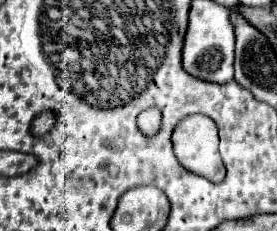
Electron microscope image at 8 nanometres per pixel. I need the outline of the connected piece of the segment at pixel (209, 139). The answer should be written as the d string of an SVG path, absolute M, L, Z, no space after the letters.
M199 114L181 120L171 142L177 160L187 170L209 178L211 182L221 182L225 178L225 166L219 156L217 124L209 116Z

